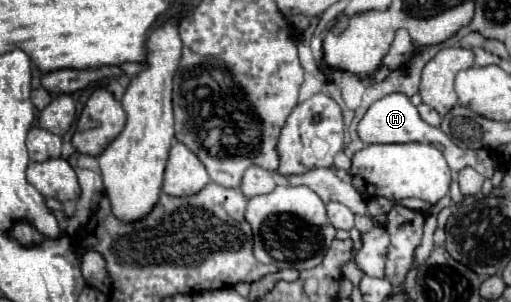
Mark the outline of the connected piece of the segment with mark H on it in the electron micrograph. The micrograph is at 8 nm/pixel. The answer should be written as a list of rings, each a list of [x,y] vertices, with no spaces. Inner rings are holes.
[[[388,94],[384,98],[380,98],[378,102],[374,102],[368,108],[368,112],[364,114],[362,122],[358,124],[358,130],[360,130],[358,136],[364,144],[408,144],[408,142],[432,144],[438,150],[442,150],[452,172],[458,172],[466,166],[476,166],[476,168],[480,168],[480,174],[486,178],[490,178],[494,174],[494,152],[490,152],[490,150],[474,152],[474,150],[458,148],[440,128],[434,128],[420,118],[416,106],[410,102],[410,98],[406,94]]]

